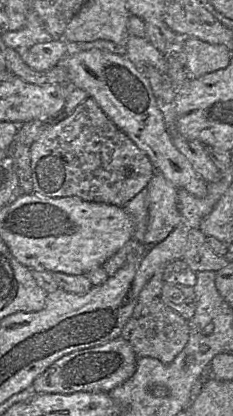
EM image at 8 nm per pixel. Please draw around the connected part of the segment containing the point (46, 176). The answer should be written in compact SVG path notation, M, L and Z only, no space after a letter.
M88 97L70 115L47 126L30 146L33 193L77 196L124 207L155 173L149 157Z

